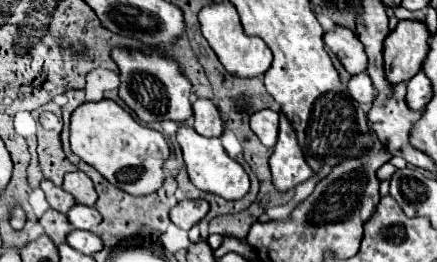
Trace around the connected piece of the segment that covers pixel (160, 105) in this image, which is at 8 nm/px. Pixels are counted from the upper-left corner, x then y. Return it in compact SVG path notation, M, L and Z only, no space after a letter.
M114 47L112 59L116 61L120 71L118 97L138 115L140 121L158 123L170 119L176 123L184 123L188 117L192 117L192 103L190 103L192 85L182 75L176 59L158 53L146 55L142 51L132 51L126 47Z

